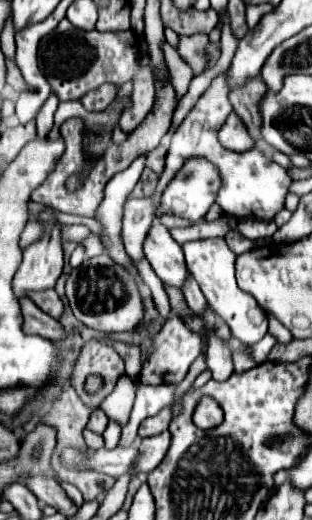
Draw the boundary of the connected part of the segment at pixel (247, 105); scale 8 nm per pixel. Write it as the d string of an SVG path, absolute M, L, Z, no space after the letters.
M253 78L253 82L249 82L249 86L245 86L243 90L233 90L229 92L229 102L233 106L233 112L243 120L245 128L249 130L251 138L255 140L255 148L261 150L265 156L273 154L273 148L263 140L261 136L261 100L265 98L267 90L265 84L261 82L261 78Z

